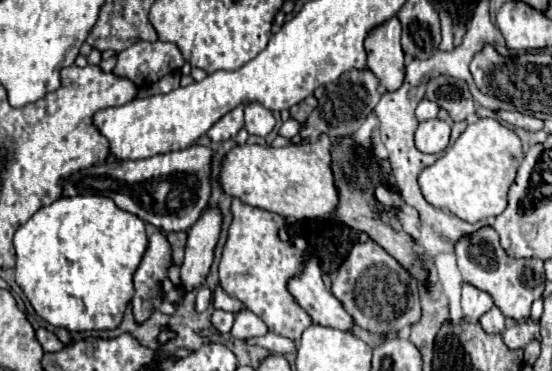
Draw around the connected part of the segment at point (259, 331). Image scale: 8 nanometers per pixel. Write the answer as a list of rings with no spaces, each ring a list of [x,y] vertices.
[[[240,310],[236,314],[234,326],[230,330],[234,338],[252,338],[252,336],[264,336],[266,334],[266,324],[252,312]]]

